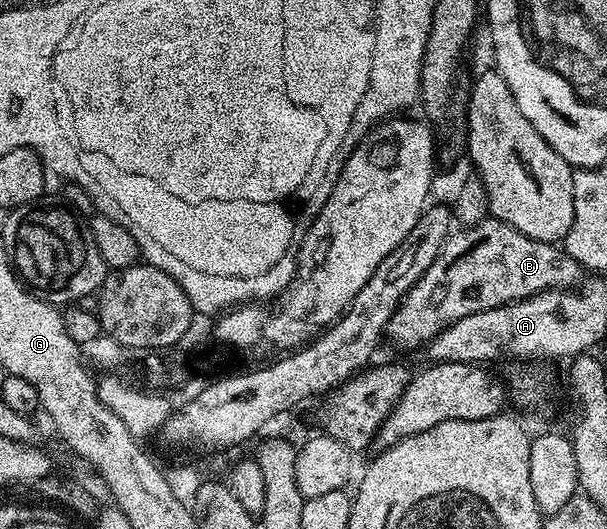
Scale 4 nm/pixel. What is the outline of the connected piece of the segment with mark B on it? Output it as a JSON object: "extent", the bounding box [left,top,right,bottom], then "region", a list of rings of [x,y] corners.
{"extent":[385,216,583,350],"region":[[[487,216],[475,226],[464,226],[446,235],[446,243],[440,248],[436,260],[420,276],[414,287],[406,293],[404,300],[396,308],[392,320],[386,325],[385,337],[394,346],[402,350],[414,350],[425,347],[440,332],[444,332],[456,320],[500,308],[509,302],[518,302],[522,298],[531,298],[545,290],[569,290],[583,281],[582,265],[561,246],[552,242],[541,242],[524,236],[516,228],[501,222],[499,218]]]}

